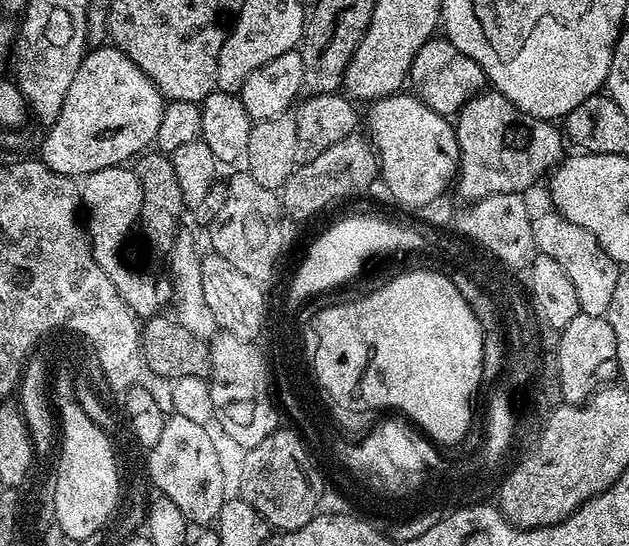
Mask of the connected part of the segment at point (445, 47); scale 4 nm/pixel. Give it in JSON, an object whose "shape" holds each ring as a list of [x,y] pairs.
{"shape":[[[440,35],[433,36],[432,40],[424,44],[422,51],[414,55],[414,63],[410,67],[408,76],[415,96],[424,101],[426,107],[445,115],[459,113],[461,107],[486,85],[482,67],[478,67],[478,63],[474,63],[470,55],[462,55],[462,51],[454,47],[454,43],[450,43]]]}

